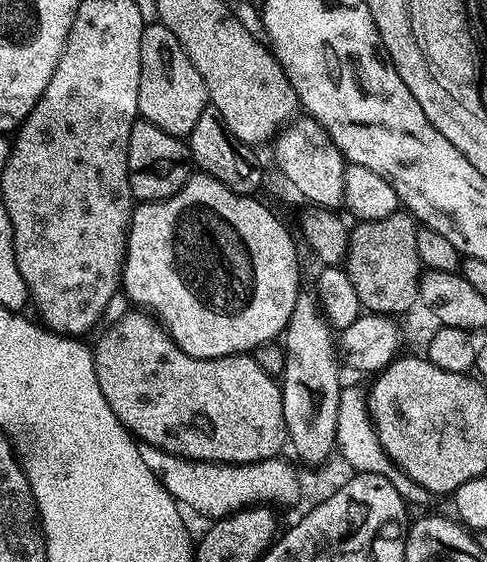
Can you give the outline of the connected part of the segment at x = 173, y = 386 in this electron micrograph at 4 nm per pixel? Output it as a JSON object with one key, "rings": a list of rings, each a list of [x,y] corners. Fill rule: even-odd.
{"rings":[[[126,312],[117,322],[112,323],[109,331],[98,340],[97,346],[92,347],[93,363],[95,364],[95,376],[99,380],[99,388],[103,392],[103,400],[111,406],[111,412],[115,412],[117,419],[124,424],[129,433],[137,439],[138,443],[154,446],[168,454],[174,454],[180,458],[190,458],[193,462],[262,462],[263,460],[278,457],[288,443],[288,434],[286,432],[286,421],[283,419],[282,392],[278,381],[259,364],[255,364],[252,353],[228,354],[218,358],[196,358],[187,356],[179,344],[169,334],[169,331],[161,325],[160,321],[152,313],[137,312],[133,314]]]}

